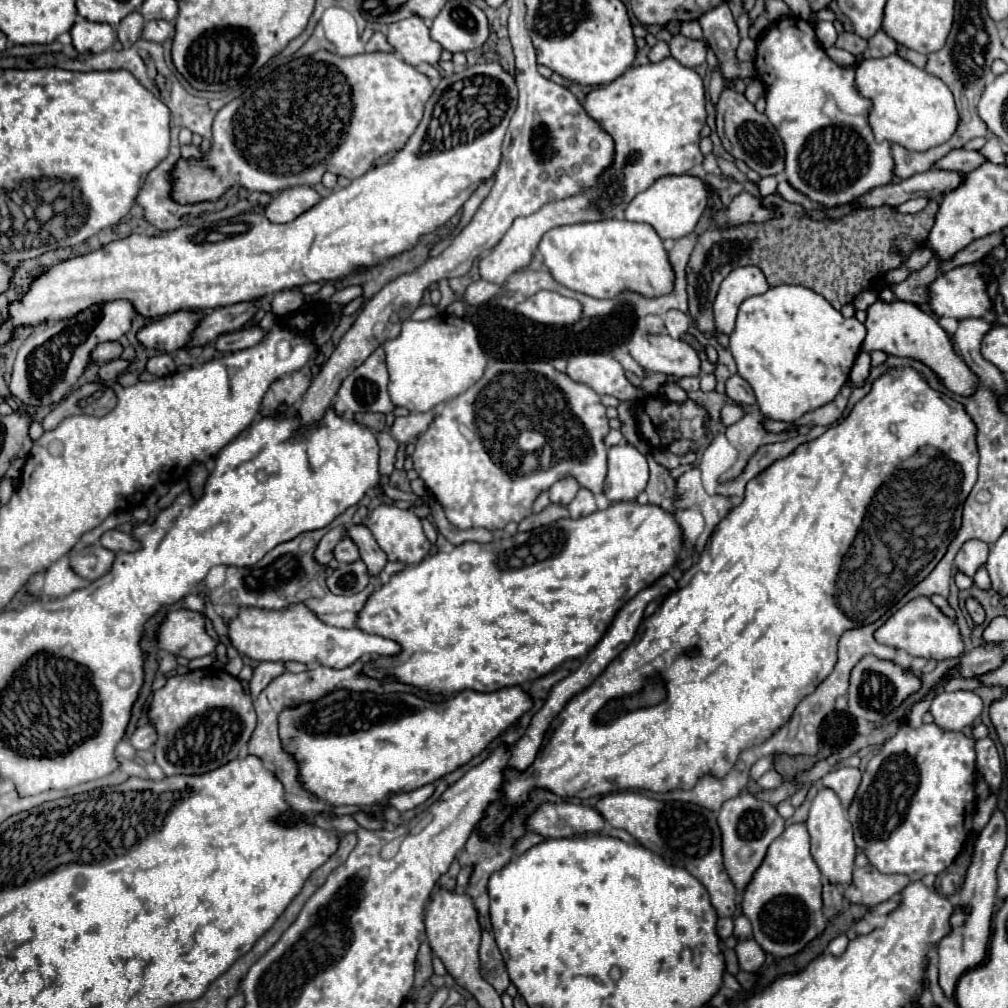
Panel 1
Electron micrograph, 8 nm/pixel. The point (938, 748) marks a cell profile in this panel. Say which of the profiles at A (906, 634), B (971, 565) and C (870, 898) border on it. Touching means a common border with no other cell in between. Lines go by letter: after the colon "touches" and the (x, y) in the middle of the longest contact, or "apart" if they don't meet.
A: apart
B: apart
C: touches (890, 873)

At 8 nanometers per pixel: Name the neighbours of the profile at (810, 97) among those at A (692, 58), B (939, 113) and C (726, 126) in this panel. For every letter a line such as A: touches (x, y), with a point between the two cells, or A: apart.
A: apart
B: touches (860, 94)
C: touches (779, 138)

